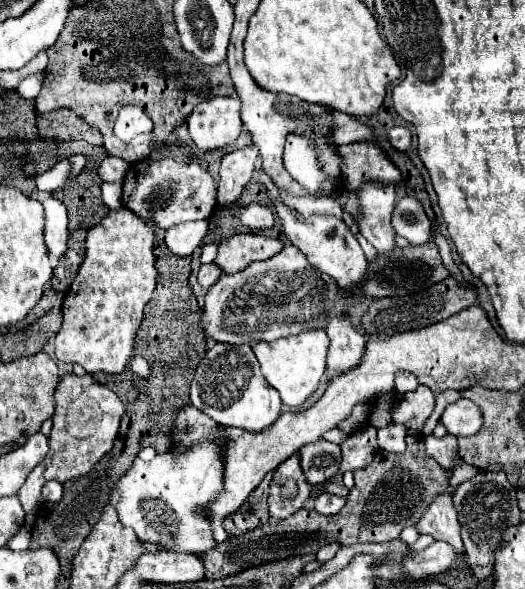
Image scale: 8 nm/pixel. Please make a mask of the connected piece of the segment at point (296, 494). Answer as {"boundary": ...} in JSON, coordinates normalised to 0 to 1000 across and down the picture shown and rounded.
{"boundary":[[[554,772],[550,779],[543,779],[543,786],[535,786],[535,793],[528,793],[524,806],[520,806],[520,830],[531,837],[524,844],[539,844],[543,851],[531,851],[531,861],[524,861],[516,871],[516,878],[524,881],[543,881],[558,871],[566,871],[566,864],[577,861],[581,847],[592,844],[592,823],[581,813],[581,803],[573,800],[573,786],[570,786],[570,772]]]}

